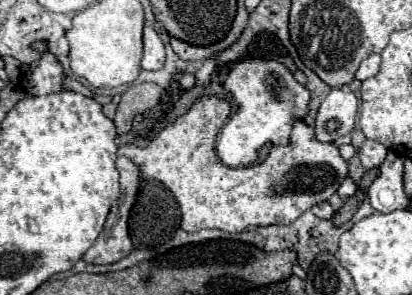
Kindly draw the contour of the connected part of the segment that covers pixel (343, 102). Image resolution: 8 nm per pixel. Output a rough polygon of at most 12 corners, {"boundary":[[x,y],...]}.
{"boundary":[[332,89],[316,115],[316,139],[354,129],[358,99]]}

